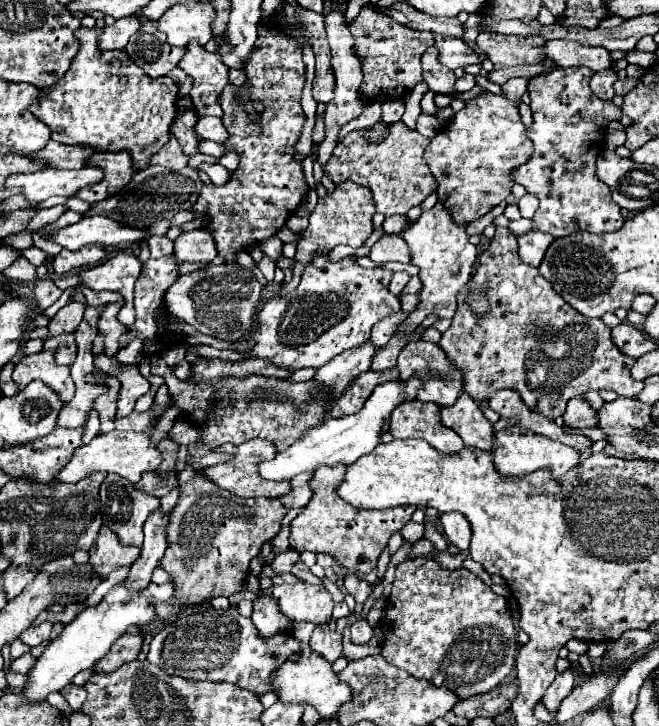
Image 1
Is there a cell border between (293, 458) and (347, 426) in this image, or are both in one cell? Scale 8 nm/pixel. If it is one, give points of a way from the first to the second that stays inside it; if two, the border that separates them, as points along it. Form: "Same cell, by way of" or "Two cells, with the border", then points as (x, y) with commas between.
Same cell, by way of (312, 452), (332, 433)

